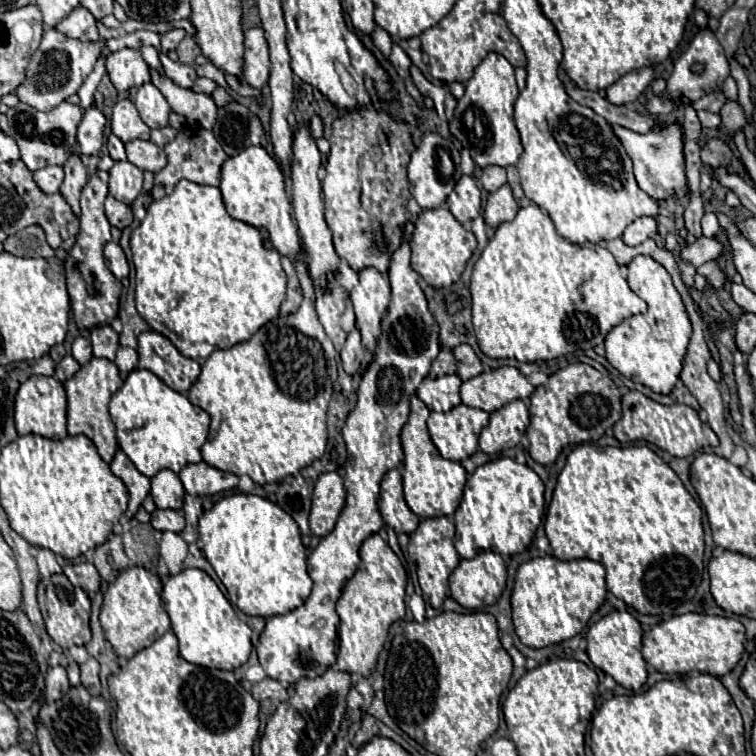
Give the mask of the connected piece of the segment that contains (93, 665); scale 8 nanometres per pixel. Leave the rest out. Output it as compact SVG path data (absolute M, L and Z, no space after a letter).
M91 656L85 664L81 664L81 684L93 694L99 696L101 682L99 682L99 662Z

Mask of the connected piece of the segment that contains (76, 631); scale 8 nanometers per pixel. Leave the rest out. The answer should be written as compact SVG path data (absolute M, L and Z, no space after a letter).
M53 574L49 580L43 580L39 584L39 608L45 620L47 634L55 644L59 644L63 650L69 650L71 646L85 646L91 640L91 628L89 628L89 616L91 616L91 598L85 590L79 586L73 586L65 574Z

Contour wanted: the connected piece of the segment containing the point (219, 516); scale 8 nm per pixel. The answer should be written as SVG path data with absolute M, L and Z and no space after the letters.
M235 494L219 500L211 510L207 510L199 520L199 538L203 540L203 554L213 566L215 574L227 588L229 600L243 610L247 616L271 618L277 614L287 614L301 606L311 594L311 578L307 574L305 546L301 544L301 532L295 520L283 512L277 504L251 494Z

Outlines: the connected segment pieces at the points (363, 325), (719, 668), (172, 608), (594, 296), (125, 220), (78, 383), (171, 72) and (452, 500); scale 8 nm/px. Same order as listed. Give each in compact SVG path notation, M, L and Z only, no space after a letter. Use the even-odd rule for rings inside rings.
M365 268L359 272L359 284L351 290L351 302L357 314L357 328L363 336L363 346L371 354L381 336L381 318L389 308L389 298L391 288L377 270Z
M683 614L673 616L667 622L653 626L643 634L643 658L657 672L663 674L687 674L699 670L703 674L721 678L729 674L743 654L745 628L735 618L707 616L707 614Z
M187 568L177 576L169 576L161 598L171 618L171 628L179 638L179 652L187 662L229 672L247 664L253 650L251 628L237 618L229 600L203 570Z
M539 206L521 208L515 220L503 222L473 266L473 328L479 348L489 358L515 358L519 362L545 362L575 350L589 350L625 318L645 314L647 304L629 288L613 254L601 246L577 246L561 238L553 220Z
M107 196L105 200L105 214L107 214L107 220L111 222L111 226L117 226L119 230L131 226L133 222L133 212L127 204L115 200L113 196Z
M93 358L89 364L81 366L81 370L67 382L63 382L65 392L67 392L67 430L69 436L87 436L91 442L97 446L99 456L111 464L115 458L119 446L117 446L117 436L115 436L115 424L111 422L109 416L109 400L111 396L121 388L123 380L119 376L119 370L113 362Z
M159 54L159 56L161 56L161 64L163 64L165 74L177 86L181 86L181 88L193 88L195 80L197 80L197 72L195 72L193 66L187 66L187 64L181 64L181 62L173 62L171 58L167 58L163 54Z
M417 394L411 396L411 414L409 422L403 428L401 442L403 442L403 452L405 452L405 472L403 472L403 486L405 486L405 502L411 508L413 514L419 518L439 518L447 516L451 518L463 498L463 488L467 480L467 472L459 462L445 460L435 444L429 438L427 432L427 418L429 410L427 406L417 398Z

